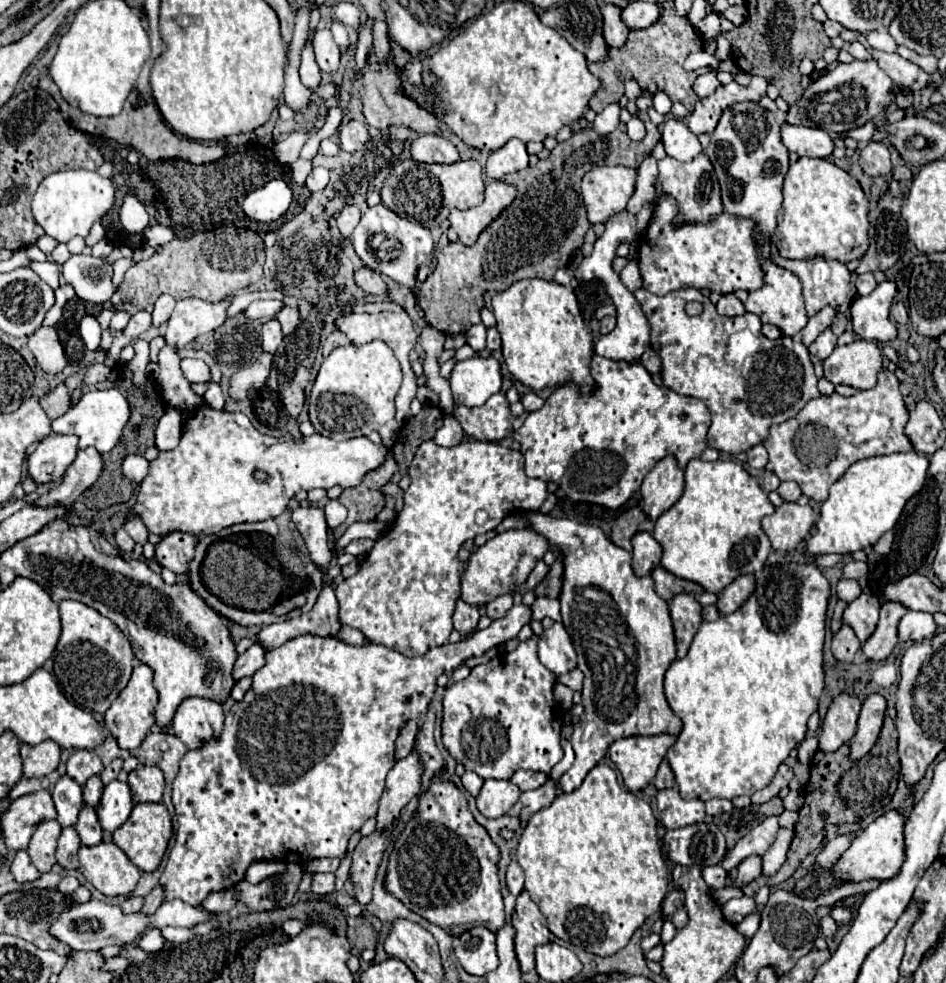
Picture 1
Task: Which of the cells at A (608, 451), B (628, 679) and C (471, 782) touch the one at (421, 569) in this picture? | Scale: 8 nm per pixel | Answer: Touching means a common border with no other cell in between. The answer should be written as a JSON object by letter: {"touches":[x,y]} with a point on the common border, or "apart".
{"A":{"touches":[524,468]},"B":{"touches":[527,511]},"C":"apart"}

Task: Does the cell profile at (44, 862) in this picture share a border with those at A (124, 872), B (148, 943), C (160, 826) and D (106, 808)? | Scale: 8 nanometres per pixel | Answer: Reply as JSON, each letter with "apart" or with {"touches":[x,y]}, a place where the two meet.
{"A":"apart","B":"apart","C":"apart","D":"apart"}

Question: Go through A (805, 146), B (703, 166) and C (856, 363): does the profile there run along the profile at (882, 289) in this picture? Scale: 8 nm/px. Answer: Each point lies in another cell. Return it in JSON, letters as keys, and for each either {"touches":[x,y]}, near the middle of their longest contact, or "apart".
{"A":"apart","B":"apart","C":{"touches":[867,339]}}

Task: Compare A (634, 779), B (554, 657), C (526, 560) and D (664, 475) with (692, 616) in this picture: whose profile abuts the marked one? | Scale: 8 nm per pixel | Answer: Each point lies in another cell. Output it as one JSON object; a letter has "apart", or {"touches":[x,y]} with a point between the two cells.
{"A":"apart","B":"apart","C":"apart","D":"apart"}

